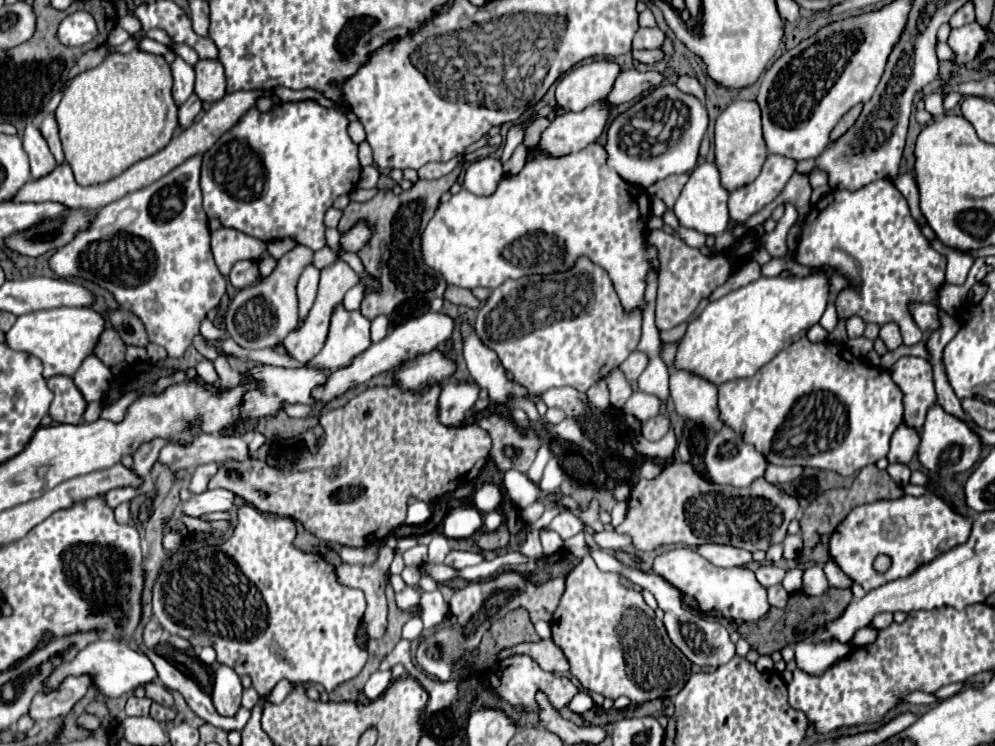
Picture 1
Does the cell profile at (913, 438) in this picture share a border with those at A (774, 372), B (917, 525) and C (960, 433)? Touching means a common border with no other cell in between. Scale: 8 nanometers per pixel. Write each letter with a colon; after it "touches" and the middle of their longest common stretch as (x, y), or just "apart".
A: touches (891, 436)
B: apart
C: touches (919, 443)

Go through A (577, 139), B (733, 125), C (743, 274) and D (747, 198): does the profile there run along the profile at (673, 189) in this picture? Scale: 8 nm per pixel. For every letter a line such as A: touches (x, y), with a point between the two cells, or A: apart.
A: apart
B: apart
C: apart
D: apart

